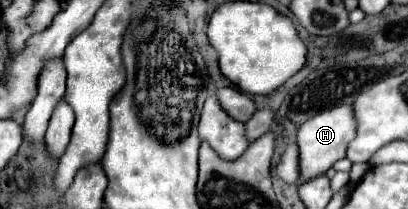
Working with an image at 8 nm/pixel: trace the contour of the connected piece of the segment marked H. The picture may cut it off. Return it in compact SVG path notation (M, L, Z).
M335 106L329 110L323 110L301 124L297 132L297 144L299 144L299 164L301 164L301 180L315 178L319 174L325 174L337 160L345 158L347 144L355 138L357 122L353 106Z

